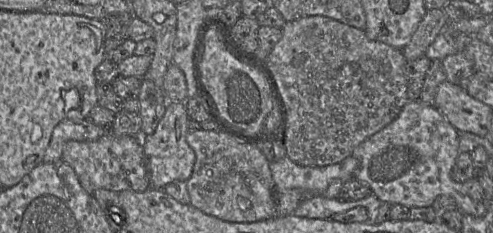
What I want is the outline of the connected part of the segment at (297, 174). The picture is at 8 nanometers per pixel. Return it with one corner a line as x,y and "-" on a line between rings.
288,156
270,163
277,192
295,189
306,196
323,195
330,183
339,178
341,165
301,166

